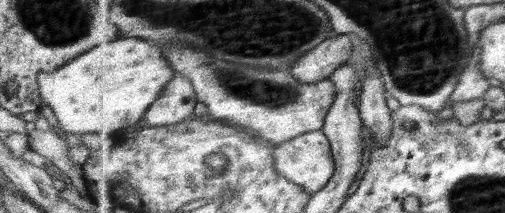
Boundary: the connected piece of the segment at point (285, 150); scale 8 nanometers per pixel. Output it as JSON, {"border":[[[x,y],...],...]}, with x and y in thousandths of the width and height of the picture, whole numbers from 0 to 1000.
{"border":[[[642,610],[616,615],[558,671],[545,709],[547,784],[578,854],[602,873],[610,901],[626,911],[640,897],[655,859],[667,808],[667,765],[655,676],[655,653]]]}

